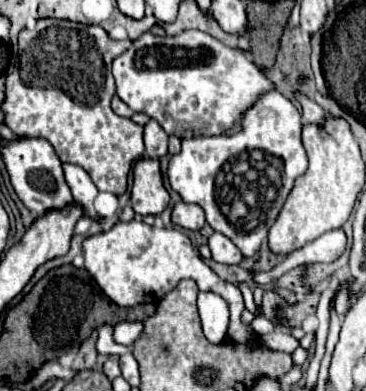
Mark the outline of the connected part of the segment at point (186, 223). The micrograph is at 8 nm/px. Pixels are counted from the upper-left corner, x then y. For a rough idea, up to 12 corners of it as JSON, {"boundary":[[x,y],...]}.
{"boundary":[[177,203],[171,221],[183,229],[201,229],[205,213],[199,205]]}

